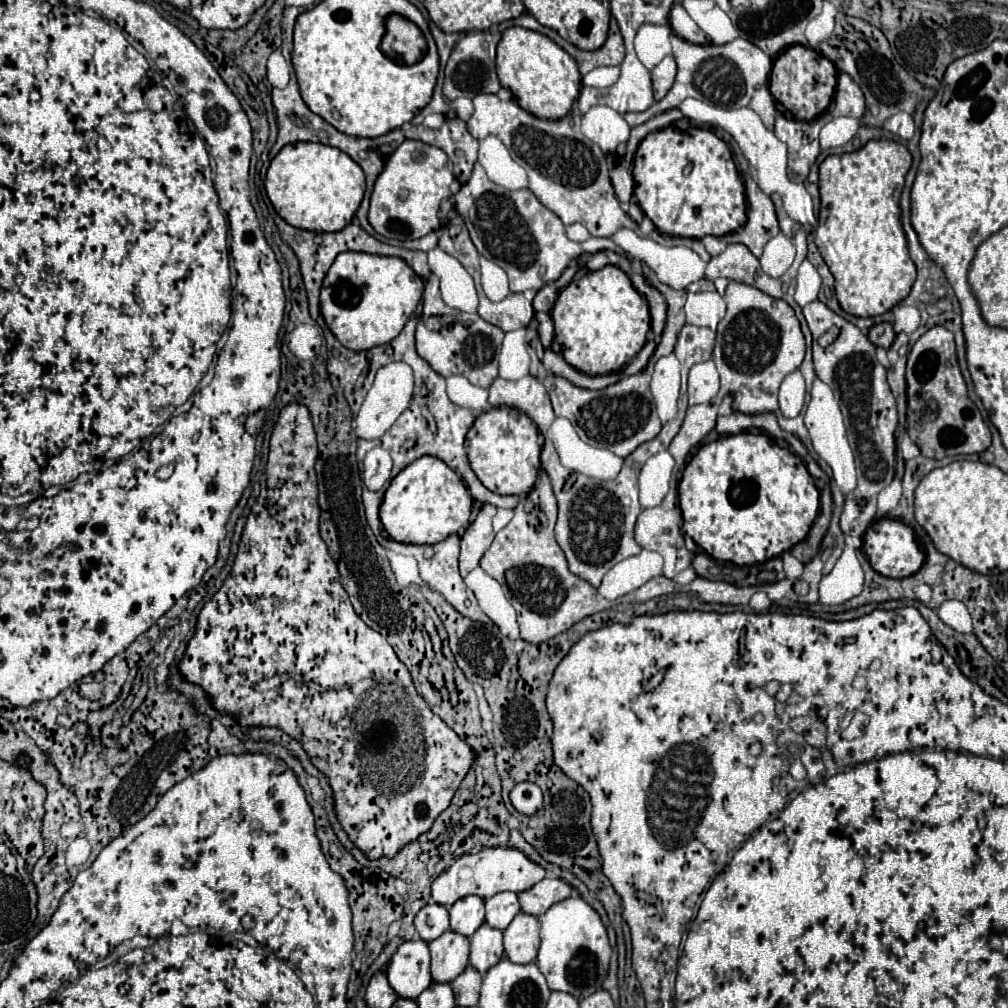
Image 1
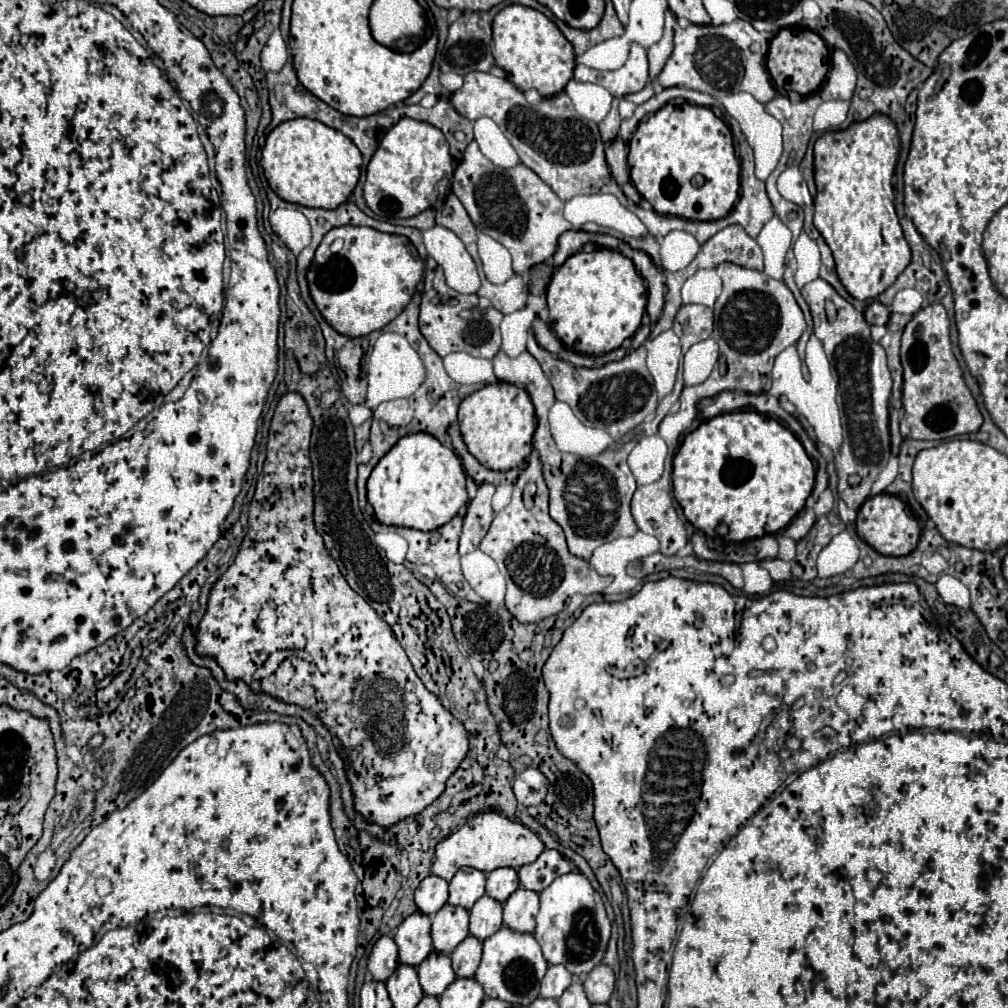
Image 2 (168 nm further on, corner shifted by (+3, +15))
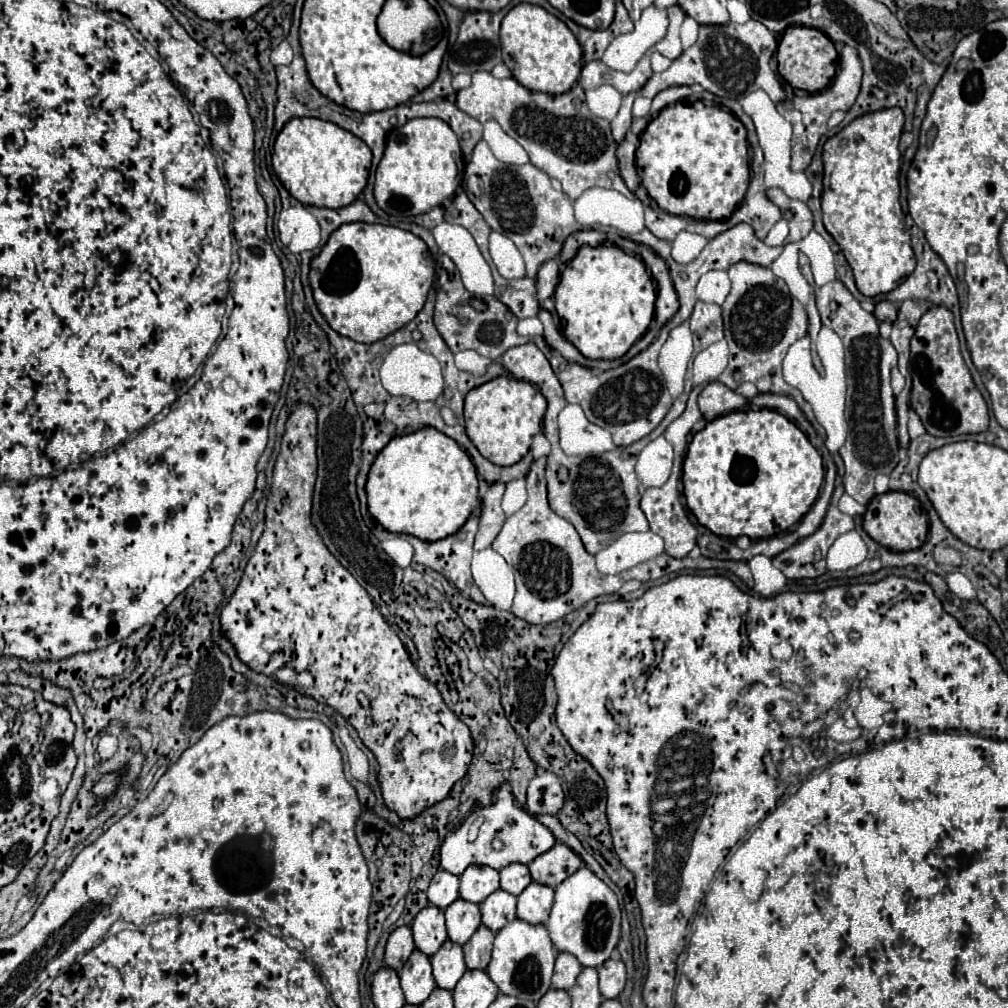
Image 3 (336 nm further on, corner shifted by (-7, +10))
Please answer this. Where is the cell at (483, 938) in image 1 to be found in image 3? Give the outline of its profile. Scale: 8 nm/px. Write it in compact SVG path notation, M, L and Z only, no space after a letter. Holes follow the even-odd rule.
M496 889L480 903L482 923L494 933L516 919L516 897L504 889Z

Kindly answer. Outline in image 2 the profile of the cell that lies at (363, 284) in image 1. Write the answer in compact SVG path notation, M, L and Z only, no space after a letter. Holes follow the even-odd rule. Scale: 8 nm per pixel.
M340 226L332 228L318 246L308 270L308 286L326 322L336 332L356 338L392 322L408 306L422 274L424 262L408 238L366 226Z

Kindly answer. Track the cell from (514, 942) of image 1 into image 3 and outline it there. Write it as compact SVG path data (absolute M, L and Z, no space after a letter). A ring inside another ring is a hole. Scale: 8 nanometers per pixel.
M532 881L518 895L518 917L534 925L544 925L548 921L552 903L554 903L554 889Z

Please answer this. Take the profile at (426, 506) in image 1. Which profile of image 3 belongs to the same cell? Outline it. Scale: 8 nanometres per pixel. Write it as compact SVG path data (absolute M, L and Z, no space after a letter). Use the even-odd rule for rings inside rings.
M424 427L408 435L394 435L378 453L366 479L366 497L368 511L386 531L414 535L422 541L440 541L454 535L470 517L478 501L478 475L468 453L454 439L434 427Z

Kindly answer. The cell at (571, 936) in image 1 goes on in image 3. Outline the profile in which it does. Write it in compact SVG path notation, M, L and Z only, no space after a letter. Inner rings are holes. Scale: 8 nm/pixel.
M586 865L556 885L554 891L556 899L548 919L548 931L554 947L576 955L584 967L600 967L606 959L610 959L610 953L620 939L620 905L616 893Z

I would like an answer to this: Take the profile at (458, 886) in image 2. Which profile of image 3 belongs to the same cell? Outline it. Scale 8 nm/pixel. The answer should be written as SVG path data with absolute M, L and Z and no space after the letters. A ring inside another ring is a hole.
M470 865L460 875L460 897L472 903L482 903L500 887L500 875L488 865Z

